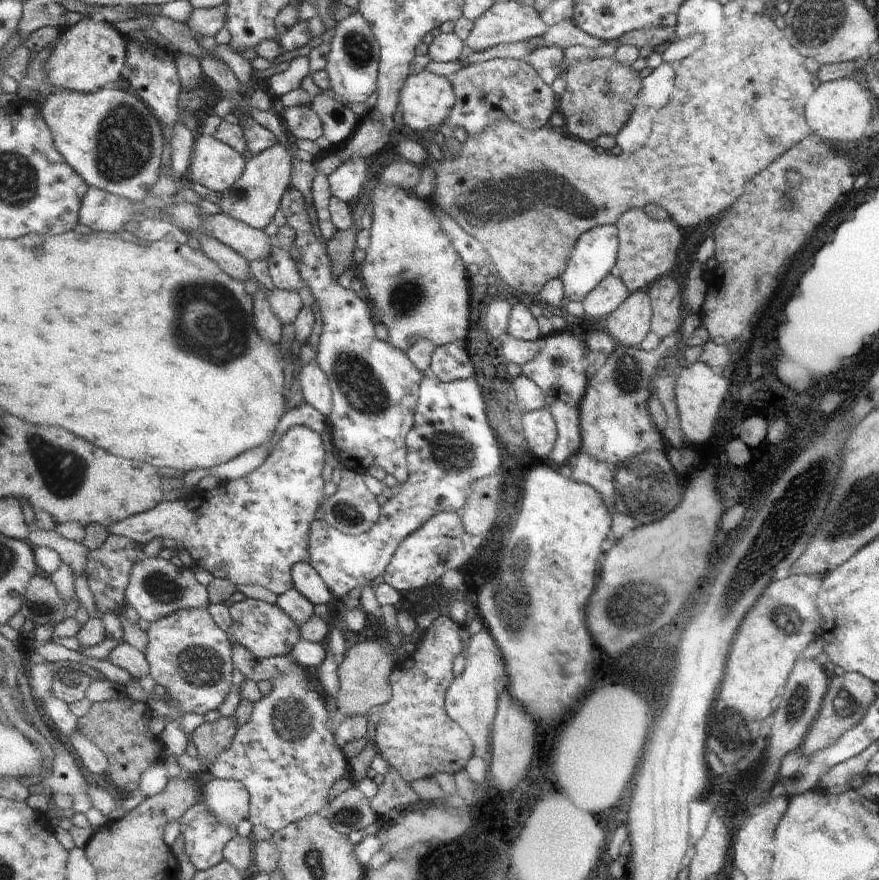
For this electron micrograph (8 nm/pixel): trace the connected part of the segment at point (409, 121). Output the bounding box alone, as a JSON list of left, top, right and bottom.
[400,69,457,132]

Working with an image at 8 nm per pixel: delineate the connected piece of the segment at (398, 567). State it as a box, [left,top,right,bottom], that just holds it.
[384,511,469,592]

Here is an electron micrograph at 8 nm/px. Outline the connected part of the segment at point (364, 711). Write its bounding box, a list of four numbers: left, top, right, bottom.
[336,641,397,717]

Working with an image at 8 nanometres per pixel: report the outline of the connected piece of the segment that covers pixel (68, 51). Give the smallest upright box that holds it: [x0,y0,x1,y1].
[45,14,128,92]

